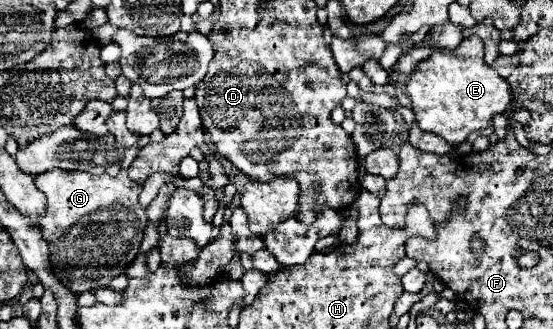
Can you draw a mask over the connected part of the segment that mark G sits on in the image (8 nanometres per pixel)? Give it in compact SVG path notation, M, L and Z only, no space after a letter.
M51 169L35 177L35 185L45 193L45 217L41 219L43 239L49 245L49 263L55 277L67 285L75 295L85 291L95 293L101 287L109 287L111 279L117 275L125 275L125 267L135 261L139 255L143 231L147 227L145 209L139 205L141 187L127 177L127 171L121 169L115 177L111 175L93 175L83 171L63 171Z

